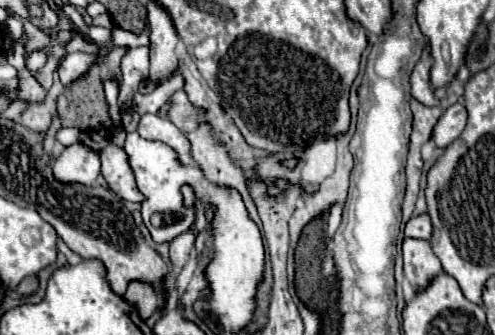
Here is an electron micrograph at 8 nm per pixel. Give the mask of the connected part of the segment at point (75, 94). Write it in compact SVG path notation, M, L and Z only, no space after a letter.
M88 75L86 79L78 79L78 83L66 87L66 93L58 97L58 113L62 127L90 131L100 121L110 127L104 91L102 87L88 87Z

